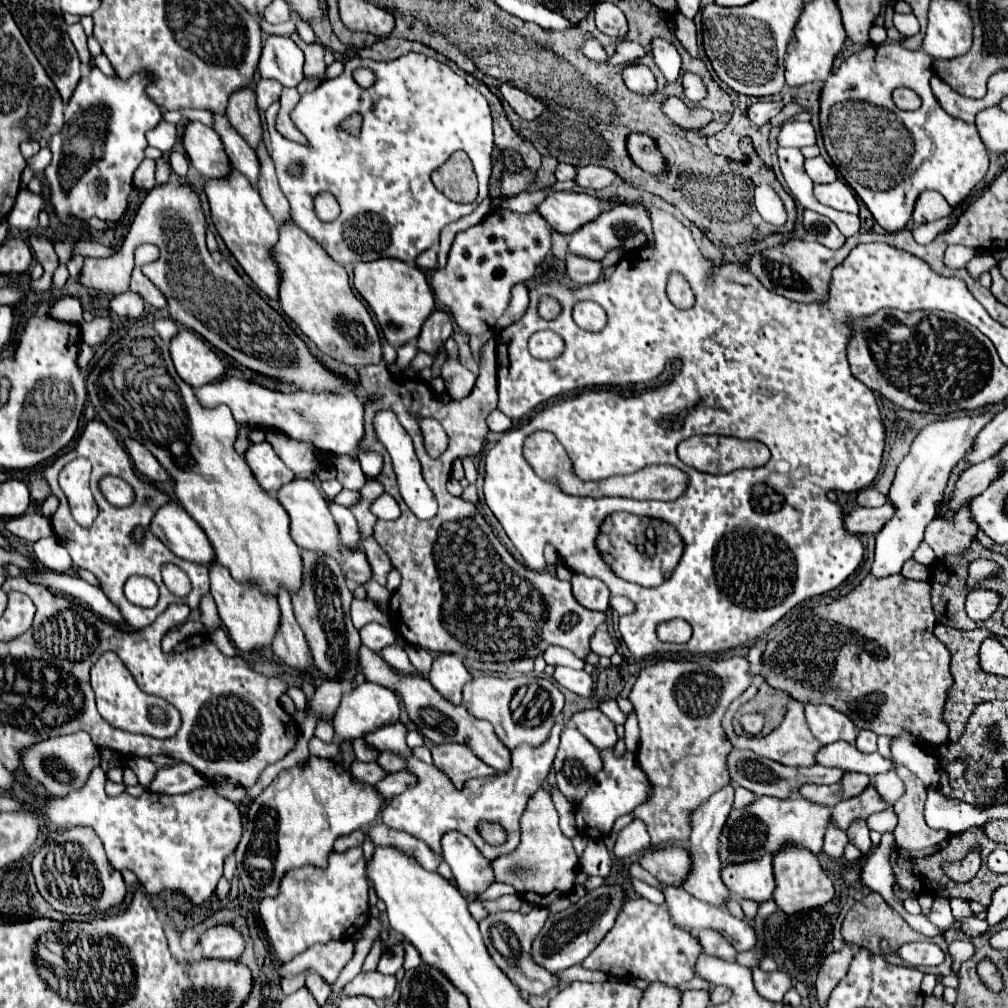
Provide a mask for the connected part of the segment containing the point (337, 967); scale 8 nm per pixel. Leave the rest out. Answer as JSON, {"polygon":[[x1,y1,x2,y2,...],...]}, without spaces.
{"polygon":[[350,939,330,941,326,945,314,945,314,949,308,949,306,953,294,957,294,961,284,963,278,969,278,973,280,977,286,977,286,975,294,975,310,967,318,975,322,975,324,981,332,985,352,957,354,957,354,943]]}

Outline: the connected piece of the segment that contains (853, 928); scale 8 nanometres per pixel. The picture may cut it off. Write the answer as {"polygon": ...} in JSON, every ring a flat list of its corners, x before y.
{"polygon":[[871,891,862,901,858,901,844,917,844,923,842,923,842,937,846,943,854,943,858,947,866,947,870,949,872,953,878,953,878,945,880,945,880,939,886,937,890,941,890,953,888,953,888,961,894,961,892,957,896,957,896,949,902,947,904,943,910,943,910,941,934,941,940,945,940,949,946,953,946,959,942,965,938,967,930,967,928,973,934,973,938,977,942,975,952,975,952,961,950,961,950,955,948,955,948,945,956,939,962,939,962,941,970,941,968,935,964,935,962,931,946,931,938,937,926,937,926,935,920,935,920,933,914,933,914,929,896,913,885,902,883,897,876,892]]}

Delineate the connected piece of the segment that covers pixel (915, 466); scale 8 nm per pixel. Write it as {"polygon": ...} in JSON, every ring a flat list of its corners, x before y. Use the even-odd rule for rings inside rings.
{"polygon":[[992,413,974,415,974,417,954,417,954,419,930,423,920,431,916,441,912,443,910,453,900,463,896,471,896,479,888,493,890,501,896,507,896,513,886,523,886,527,876,535,876,553,872,563,874,577,884,579,902,571,902,565,912,557,914,549,920,545,926,525,934,519,936,503,944,495,944,489,954,465,964,457,966,449,970,449,978,431,990,419,992,419]]}

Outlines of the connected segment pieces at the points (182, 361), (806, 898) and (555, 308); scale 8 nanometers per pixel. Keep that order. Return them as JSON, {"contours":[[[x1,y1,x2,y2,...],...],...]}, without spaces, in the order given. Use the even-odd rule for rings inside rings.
{"contours":[[[184,327,172,337,170,355,178,375,194,389,220,379,224,373,224,365,212,345]],[[786,845,786,847,782,847,782,851,776,851,772,855,772,861,774,861,774,879,776,879,774,901,778,903,778,907,782,911,796,913,802,909,820,907,834,897,832,881,822,871,818,857,814,853,810,853,810,849,798,847,798,845]],[[542,297,542,299,540,299,538,313,542,313,544,319,550,319,548,313,560,313,560,305,558,305,558,301,552,299,552,297]]]}

